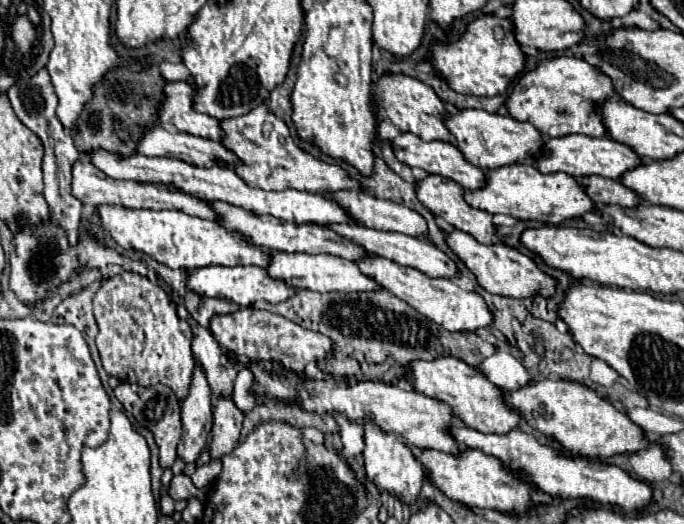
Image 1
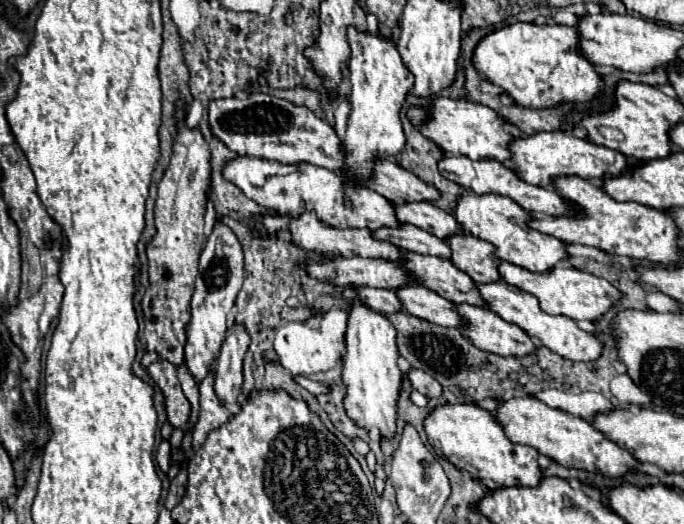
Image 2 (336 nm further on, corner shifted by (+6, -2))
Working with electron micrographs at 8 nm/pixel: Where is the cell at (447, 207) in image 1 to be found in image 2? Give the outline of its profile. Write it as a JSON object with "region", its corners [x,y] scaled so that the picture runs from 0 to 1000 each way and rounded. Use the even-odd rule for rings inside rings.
{"region":[[[680,368],[671,376],[662,410],[677,441],[706,460],[715,460],[724,471],[724,490],[730,490],[732,498],[744,498],[765,513],[794,521],[800,513],[808,513],[817,498],[829,494],[829,483],[823,479],[826,464],[782,437],[776,441],[776,433],[770,429],[773,406],[744,376],[732,376],[721,368],[706,368],[706,372]]]}

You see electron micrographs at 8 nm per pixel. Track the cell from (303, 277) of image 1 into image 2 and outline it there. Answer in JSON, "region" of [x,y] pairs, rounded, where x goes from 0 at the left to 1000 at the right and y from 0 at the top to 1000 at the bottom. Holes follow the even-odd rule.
{"region":[[[589,544],[577,552],[577,563],[589,582],[586,590],[604,605],[648,624],[674,624],[674,605],[668,601],[665,582],[615,544]]]}

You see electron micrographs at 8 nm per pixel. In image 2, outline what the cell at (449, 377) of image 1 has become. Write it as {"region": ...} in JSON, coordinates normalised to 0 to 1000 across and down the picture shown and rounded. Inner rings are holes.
{"region":[[[773,754],[730,765],[727,781],[721,784],[721,796],[738,819],[738,830],[750,845],[773,849],[785,857],[791,868],[800,868],[803,876],[829,891],[849,891],[879,906],[908,910],[923,895],[923,887],[931,884],[917,861],[911,861],[899,842],[887,838],[882,826],[867,819],[864,807],[858,807],[855,800],[823,788],[820,781],[806,781],[803,773],[794,773],[788,761]]]}

